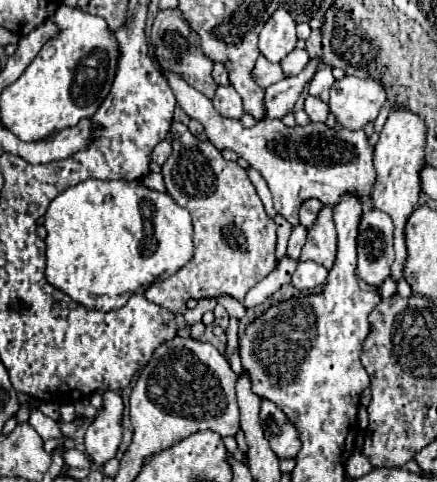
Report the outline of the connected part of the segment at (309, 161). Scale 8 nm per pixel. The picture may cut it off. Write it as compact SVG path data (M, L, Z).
M164 71L170 89L176 95L178 105L196 121L204 125L208 139L222 151L232 149L242 159L250 163L256 171L266 179L274 207L280 215L284 215L292 225L298 225L298 209L302 201L316 197L324 205L336 205L340 195L356 193L362 201L366 201L372 193L372 185L376 181L376 171L372 165L372 147L362 129L350 131L344 127L328 129L324 123L308 123L306 127L286 127L280 119L264 119L254 127L244 129L240 121L222 117L208 97L190 87L176 73Z

